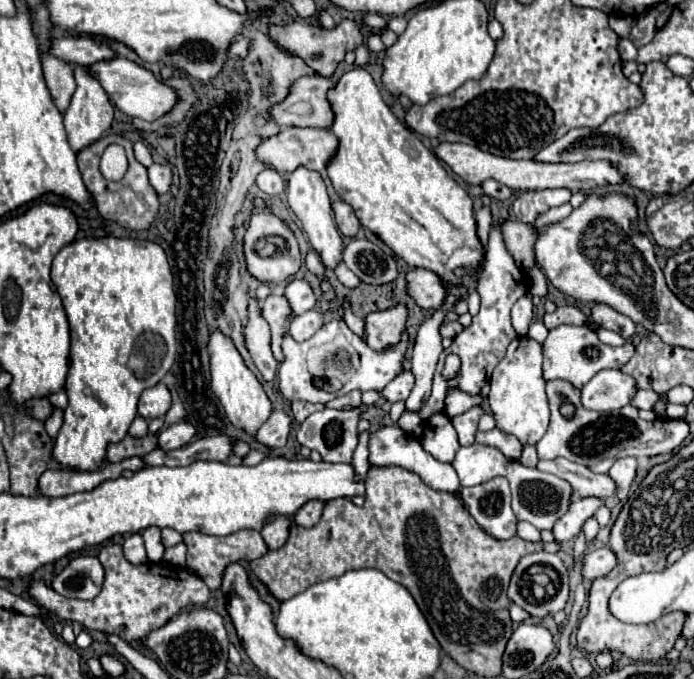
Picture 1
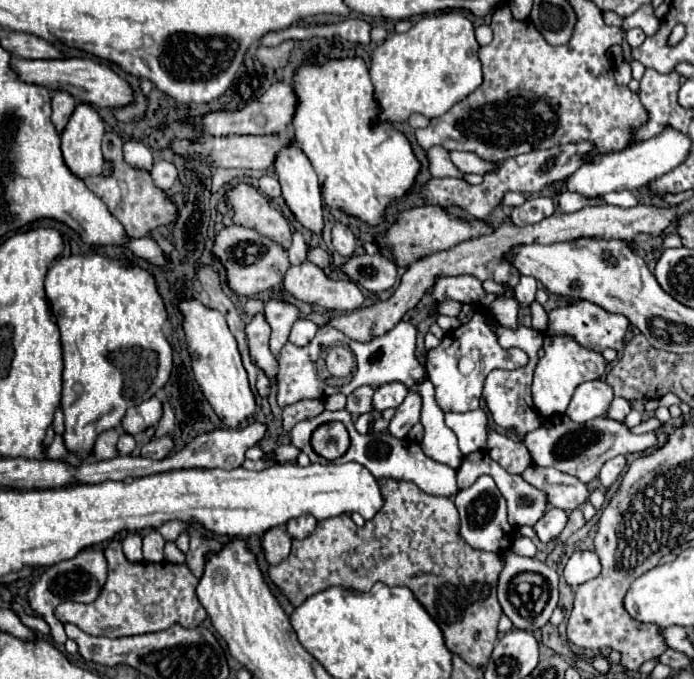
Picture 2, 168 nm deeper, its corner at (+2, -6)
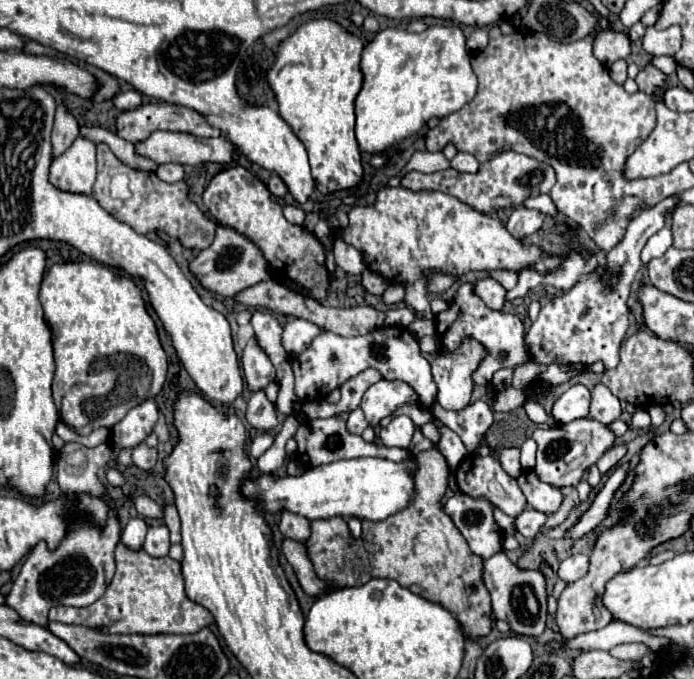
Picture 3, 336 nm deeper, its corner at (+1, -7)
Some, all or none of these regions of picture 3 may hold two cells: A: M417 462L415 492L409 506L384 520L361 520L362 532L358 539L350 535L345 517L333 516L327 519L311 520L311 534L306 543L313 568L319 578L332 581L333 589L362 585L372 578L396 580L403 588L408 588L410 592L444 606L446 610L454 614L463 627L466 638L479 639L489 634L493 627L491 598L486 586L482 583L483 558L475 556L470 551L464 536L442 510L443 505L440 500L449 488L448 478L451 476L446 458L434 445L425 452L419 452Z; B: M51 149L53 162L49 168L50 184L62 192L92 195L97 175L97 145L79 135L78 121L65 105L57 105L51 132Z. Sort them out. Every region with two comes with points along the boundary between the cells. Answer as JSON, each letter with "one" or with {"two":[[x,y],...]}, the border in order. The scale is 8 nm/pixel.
{"A":"one","B":{"two":[[78,134],[71,144],[53,159]]}}

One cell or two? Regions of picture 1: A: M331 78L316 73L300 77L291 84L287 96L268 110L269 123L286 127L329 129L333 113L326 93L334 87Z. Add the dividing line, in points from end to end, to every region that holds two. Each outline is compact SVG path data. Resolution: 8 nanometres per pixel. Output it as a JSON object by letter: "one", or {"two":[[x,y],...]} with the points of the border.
{"A":"one"}

